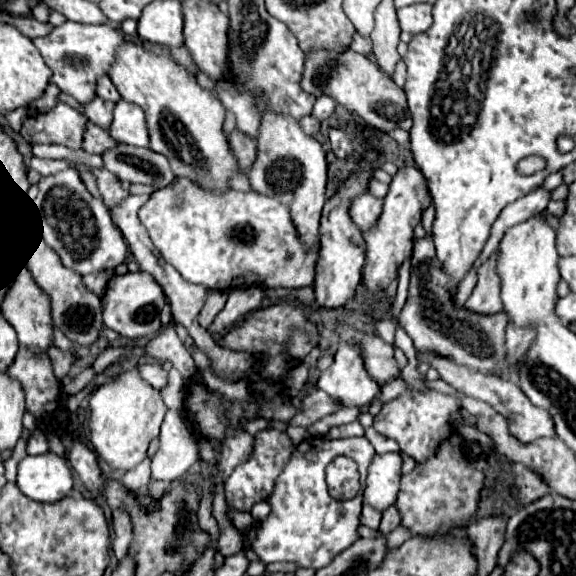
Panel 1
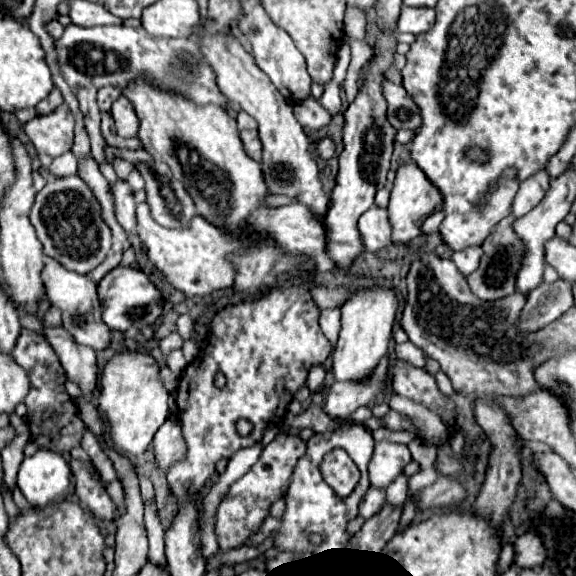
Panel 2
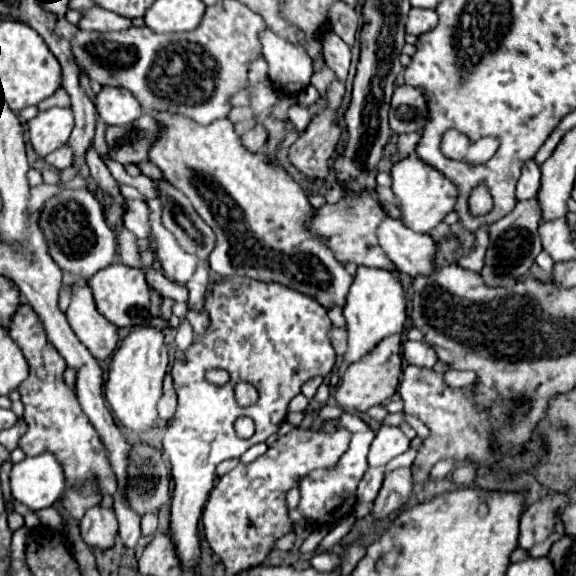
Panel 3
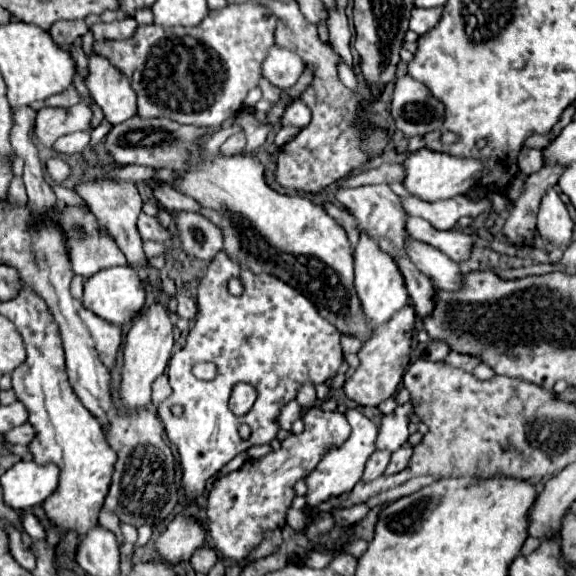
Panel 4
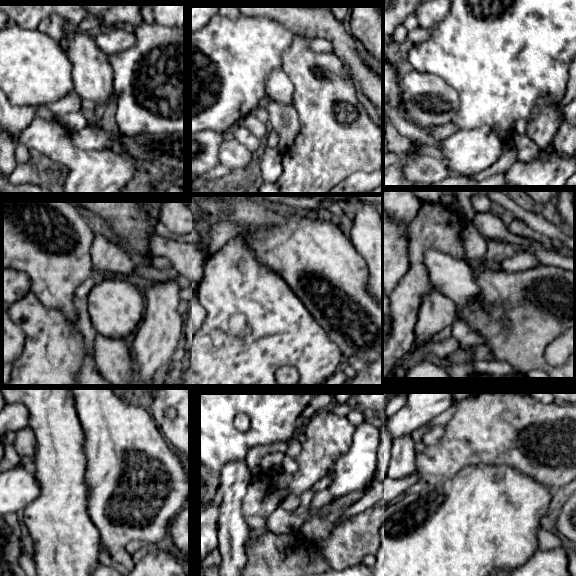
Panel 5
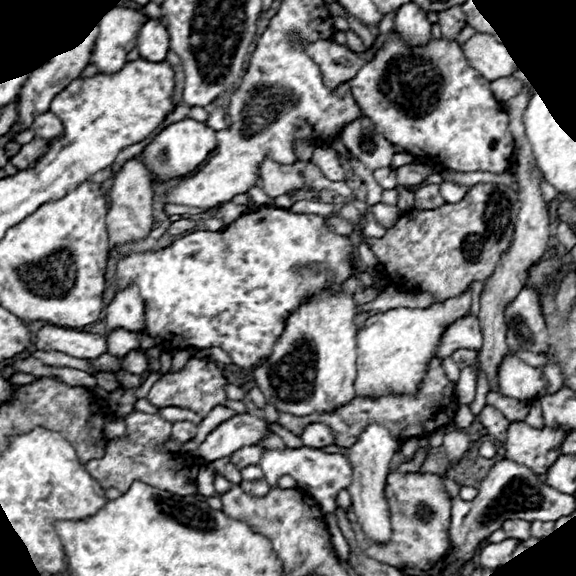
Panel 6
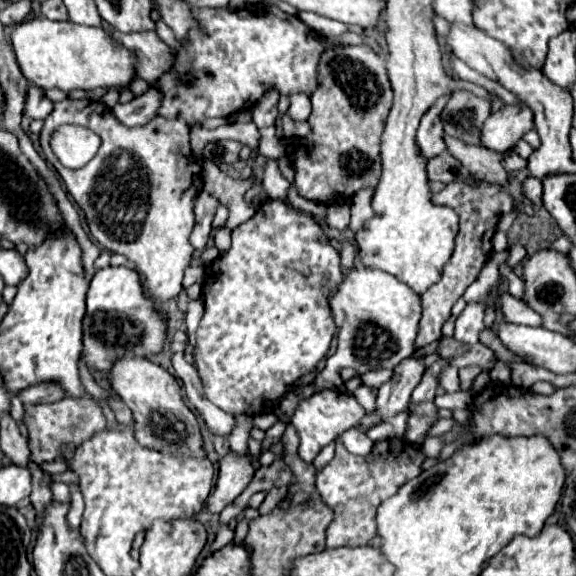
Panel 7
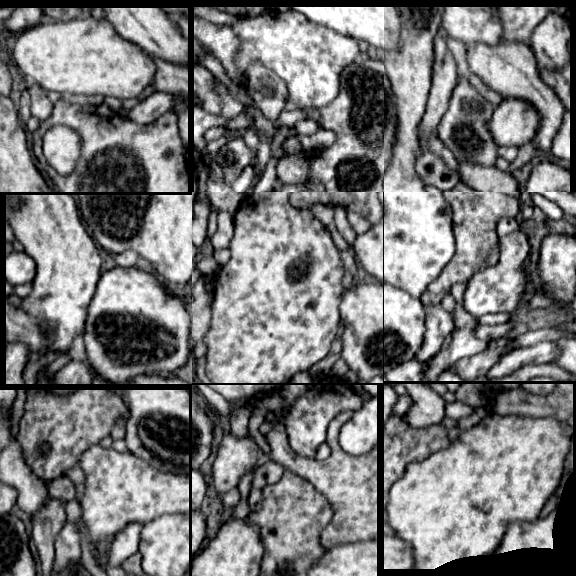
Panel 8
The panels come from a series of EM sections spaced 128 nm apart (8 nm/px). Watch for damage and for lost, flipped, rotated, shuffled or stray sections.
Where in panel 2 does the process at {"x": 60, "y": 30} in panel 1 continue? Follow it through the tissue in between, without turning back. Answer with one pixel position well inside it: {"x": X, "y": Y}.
{"x": 104, "y": 56}

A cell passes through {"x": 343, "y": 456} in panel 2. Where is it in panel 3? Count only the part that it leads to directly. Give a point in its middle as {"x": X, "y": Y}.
{"x": 246, "y": 513}

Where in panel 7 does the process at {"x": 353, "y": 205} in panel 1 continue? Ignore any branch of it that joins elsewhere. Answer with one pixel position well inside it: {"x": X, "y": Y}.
{"x": 538, "y": 346}

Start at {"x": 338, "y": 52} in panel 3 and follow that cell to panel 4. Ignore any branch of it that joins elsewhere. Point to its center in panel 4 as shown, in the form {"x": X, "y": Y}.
{"x": 345, "y": 71}

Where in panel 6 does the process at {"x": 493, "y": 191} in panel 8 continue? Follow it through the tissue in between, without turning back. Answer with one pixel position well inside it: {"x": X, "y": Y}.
{"x": 530, "y": 234}

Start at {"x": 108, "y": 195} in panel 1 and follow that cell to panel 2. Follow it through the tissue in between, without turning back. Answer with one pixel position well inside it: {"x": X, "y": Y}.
{"x": 125, "y": 207}

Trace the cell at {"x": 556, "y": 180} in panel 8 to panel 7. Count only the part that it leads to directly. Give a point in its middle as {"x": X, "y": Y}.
{"x": 575, "y": 201}

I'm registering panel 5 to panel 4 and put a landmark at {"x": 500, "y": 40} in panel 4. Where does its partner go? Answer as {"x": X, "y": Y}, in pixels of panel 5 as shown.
{"x": 500, "y": 32}

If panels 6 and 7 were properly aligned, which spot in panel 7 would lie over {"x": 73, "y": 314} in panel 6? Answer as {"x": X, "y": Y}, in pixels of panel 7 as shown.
{"x": 194, "y": 483}

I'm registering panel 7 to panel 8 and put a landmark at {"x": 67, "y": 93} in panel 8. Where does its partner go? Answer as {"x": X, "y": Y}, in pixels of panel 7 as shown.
{"x": 72, "y": 85}

